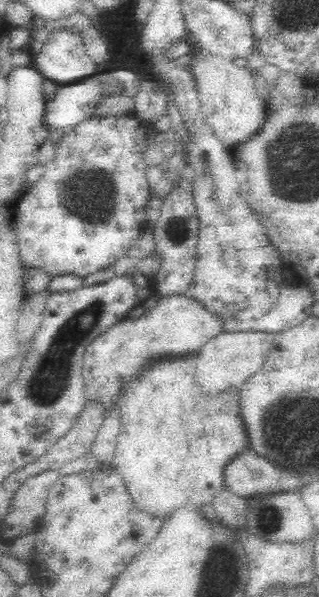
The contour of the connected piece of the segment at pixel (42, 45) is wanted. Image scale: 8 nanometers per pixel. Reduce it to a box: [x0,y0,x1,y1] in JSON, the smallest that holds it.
[29,27,100,88]

